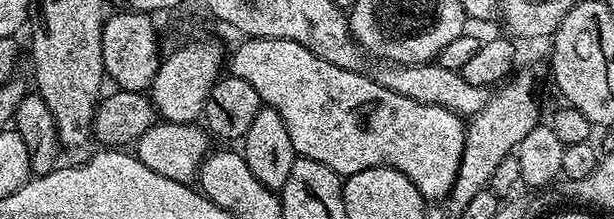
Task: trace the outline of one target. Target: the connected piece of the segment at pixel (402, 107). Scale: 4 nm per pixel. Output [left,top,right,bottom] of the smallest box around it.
[228,39,467,202]

